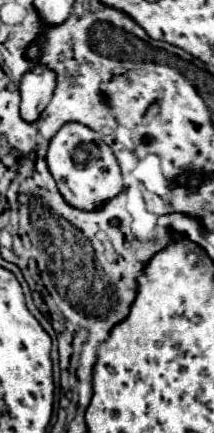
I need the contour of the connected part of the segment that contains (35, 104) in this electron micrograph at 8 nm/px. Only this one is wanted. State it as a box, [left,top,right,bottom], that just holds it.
[20,71,56,123]

